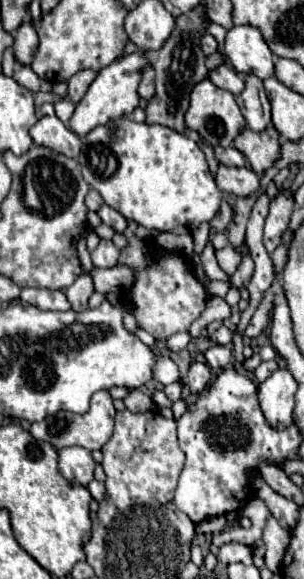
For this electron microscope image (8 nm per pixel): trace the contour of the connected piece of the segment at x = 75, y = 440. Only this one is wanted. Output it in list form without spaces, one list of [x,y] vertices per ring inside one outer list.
[[[106,390],[96,392],[90,400],[90,410],[86,414],[74,414],[74,412],[58,412],[54,416],[48,416],[42,422],[34,422],[30,426],[30,434],[38,440],[46,440],[50,442],[56,450],[60,448],[68,448],[68,446],[80,446],[86,450],[100,450],[112,436],[114,430],[114,406],[112,406],[112,398]]]

